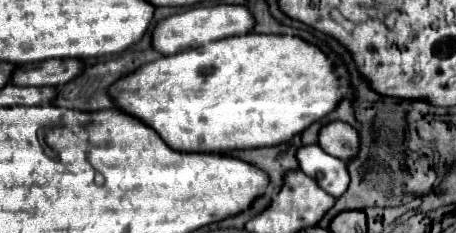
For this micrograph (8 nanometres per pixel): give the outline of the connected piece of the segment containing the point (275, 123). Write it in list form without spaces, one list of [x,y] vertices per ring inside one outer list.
[[[242,34],[242,36],[232,36],[232,38],[224,38],[224,40],[216,40],[210,42],[206,46],[194,48],[194,50],[186,50],[186,52],[178,52],[172,56],[164,56],[158,58],[150,64],[142,64],[140,68],[136,68],[134,72],[118,78],[116,82],[110,84],[108,88],[108,96],[114,100],[116,108],[120,108],[124,114],[134,116],[136,120],[144,122],[146,126],[150,126],[152,130],[156,130],[156,134],[172,148],[178,152],[230,152],[230,150],[246,150],[246,148],[262,148],[262,146],[276,146],[282,142],[288,142],[292,136],[300,134],[302,130],[306,130],[312,122],[324,118],[328,112],[332,112],[334,104],[334,96],[340,94],[338,88],[338,80],[334,74],[334,66],[330,64],[330,60],[326,58],[326,54],[322,50],[318,50],[316,46],[296,38],[296,36],[266,36],[266,34]]]

